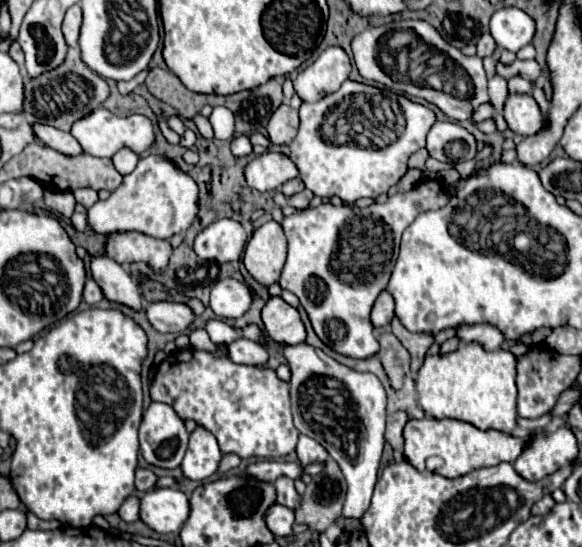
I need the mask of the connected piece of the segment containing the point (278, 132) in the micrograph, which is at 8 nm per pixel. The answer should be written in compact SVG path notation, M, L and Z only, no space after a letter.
M280 105L268 123L268 137L274 145L290 145L292 139L298 133L298 111L294 111L290 105Z

